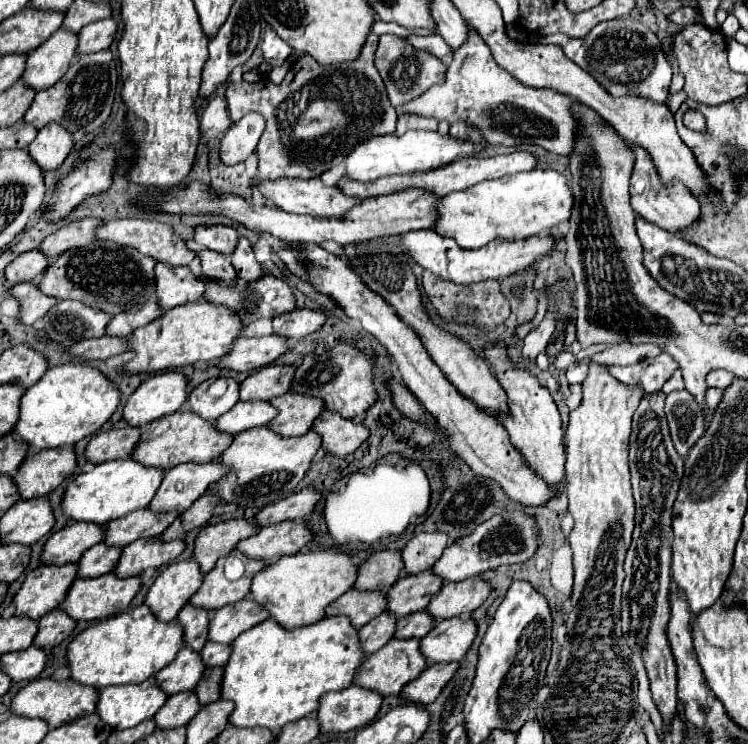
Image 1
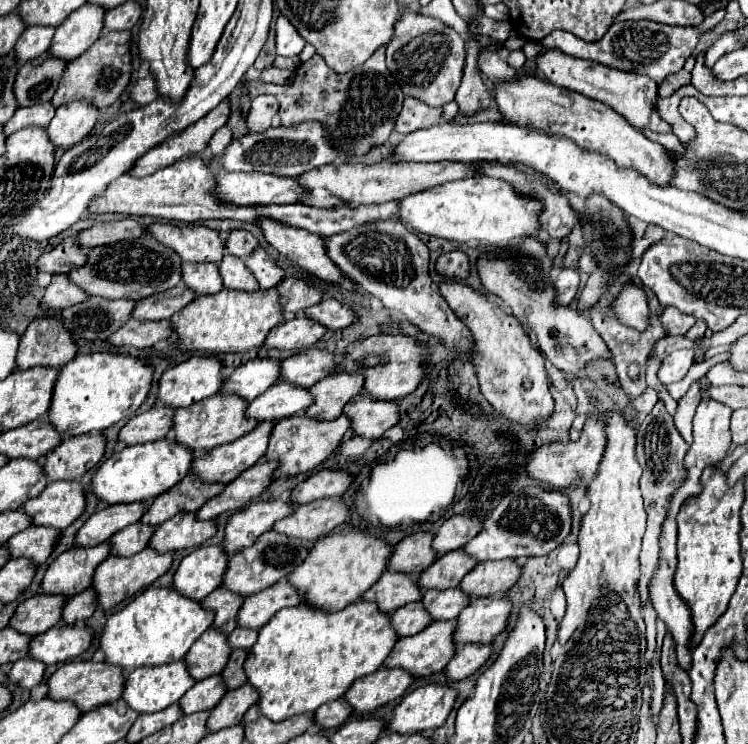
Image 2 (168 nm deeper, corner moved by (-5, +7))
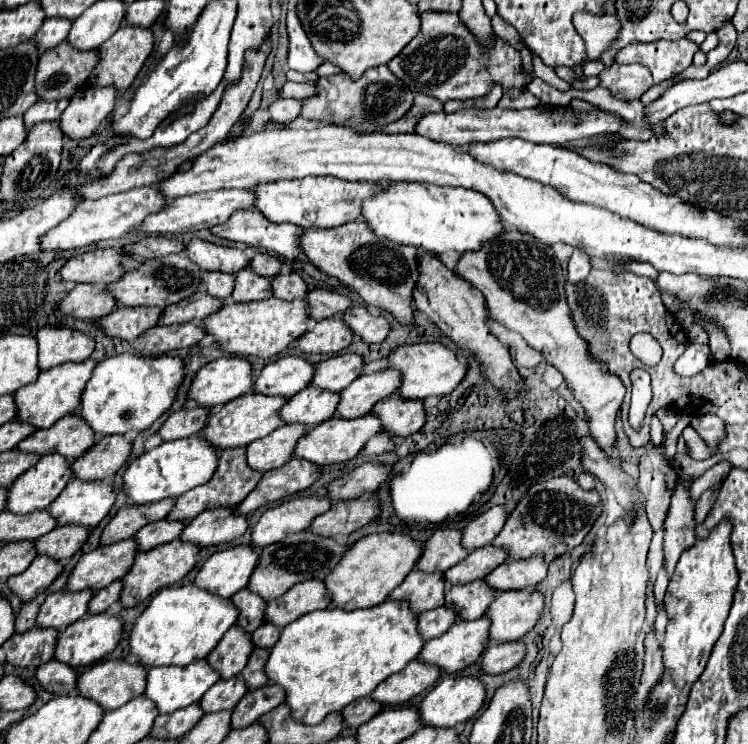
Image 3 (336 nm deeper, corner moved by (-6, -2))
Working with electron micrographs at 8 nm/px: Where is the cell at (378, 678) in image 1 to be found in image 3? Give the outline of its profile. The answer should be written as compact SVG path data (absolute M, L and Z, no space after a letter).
M482 616L478 620L460 620L446 634L426 642L418 660L436 664L448 674L460 672L482 656L488 644L488 632L488 616Z

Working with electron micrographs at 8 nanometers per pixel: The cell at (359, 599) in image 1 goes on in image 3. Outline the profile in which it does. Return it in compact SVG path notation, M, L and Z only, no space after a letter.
M412 570L406 576L406 580L390 594L390 598L408 600L412 612L420 614L444 606L444 594L446 594L444 574L440 572L428 574L422 570Z

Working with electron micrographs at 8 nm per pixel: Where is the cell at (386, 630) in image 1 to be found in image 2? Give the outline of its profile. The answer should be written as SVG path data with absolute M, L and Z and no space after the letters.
M419 601L407 603L395 611L389 613L391 619L391 627L397 631L399 637L407 637L407 635L415 635L417 631L421 631L425 625L431 623L429 615L425 615L423 607Z

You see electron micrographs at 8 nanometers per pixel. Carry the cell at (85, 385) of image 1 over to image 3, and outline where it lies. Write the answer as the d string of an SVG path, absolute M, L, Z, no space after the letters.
M118 354L102 360L86 384L78 416L86 418L96 436L126 434L128 430L146 430L158 420L176 400L176 392L186 376L184 360L180 356L156 356L146 358L138 354Z

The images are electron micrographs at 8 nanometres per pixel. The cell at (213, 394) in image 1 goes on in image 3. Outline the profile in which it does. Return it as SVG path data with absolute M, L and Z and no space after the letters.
M282 356L264 366L254 382L254 390L266 396L292 398L296 392L310 386L316 366L302 356Z

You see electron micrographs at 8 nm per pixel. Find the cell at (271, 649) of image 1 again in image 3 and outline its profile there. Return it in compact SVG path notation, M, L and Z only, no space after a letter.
M386 600L374 608L350 612L342 608L326 608L304 614L282 630L280 640L270 650L266 672L270 682L280 684L286 690L286 704L290 704L296 720L302 720L304 724L320 724L330 712L342 710L350 702L370 696L380 682L414 660L422 646L424 640L418 634L418 614L414 614L404 600L400 604L396 600Z

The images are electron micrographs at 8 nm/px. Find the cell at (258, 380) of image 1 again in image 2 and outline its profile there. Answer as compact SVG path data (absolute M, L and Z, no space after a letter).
M307 349L303 353L291 355L279 365L279 381L289 381L299 387L311 387L319 379L335 371L333 355L325 349Z

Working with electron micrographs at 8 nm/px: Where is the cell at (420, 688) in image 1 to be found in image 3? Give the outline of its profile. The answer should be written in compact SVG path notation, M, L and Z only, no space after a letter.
M522 640L516 642L502 642L502 644L488 644L482 654L482 670L486 674L500 674L516 668L526 656L526 644Z

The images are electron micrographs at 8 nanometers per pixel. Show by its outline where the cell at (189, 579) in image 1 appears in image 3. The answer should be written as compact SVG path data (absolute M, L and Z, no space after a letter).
M234 546L220 550L208 558L196 576L196 584L222 598L232 598L236 592L248 586L254 568L260 562L260 554L250 546Z

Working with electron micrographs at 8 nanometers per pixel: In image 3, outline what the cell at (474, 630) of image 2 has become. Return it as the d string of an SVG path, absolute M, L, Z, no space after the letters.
M538 590L498 592L486 616L492 618L490 640L510 642L528 634L544 612L544 594Z

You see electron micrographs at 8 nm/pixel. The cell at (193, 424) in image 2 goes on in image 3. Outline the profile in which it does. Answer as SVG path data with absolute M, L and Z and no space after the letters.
M248 392L236 400L230 400L222 408L214 410L208 418L206 428L200 432L202 438L210 440L216 448L236 448L236 446L248 446L250 442L268 436L276 428L284 426L284 420L280 418L280 408L288 402L284 396L262 396L258 392Z

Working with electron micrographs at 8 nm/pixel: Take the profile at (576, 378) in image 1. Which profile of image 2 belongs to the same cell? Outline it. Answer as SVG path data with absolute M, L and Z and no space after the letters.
M681 349L681 351L673 351L669 353L661 365L659 365L659 381L661 383L675 383L681 381L683 375L687 373L687 369L693 363L693 351L691 349Z

